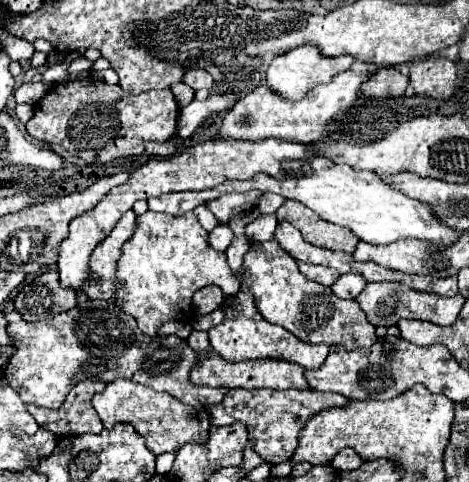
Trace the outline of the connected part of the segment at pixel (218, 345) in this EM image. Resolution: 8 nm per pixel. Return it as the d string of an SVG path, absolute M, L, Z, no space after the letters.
M239 291L237 295L225 297L223 301L223 311L225 311L225 321L217 327L209 329L209 341L211 349L217 351L223 359L227 361L247 361L247 359L279 359L279 361L291 361L297 363L305 369L319 369L325 357L329 355L327 345L311 345L305 341L299 341L293 337L287 329L281 329L279 325L271 325L265 321L259 311L253 305L253 299Z

